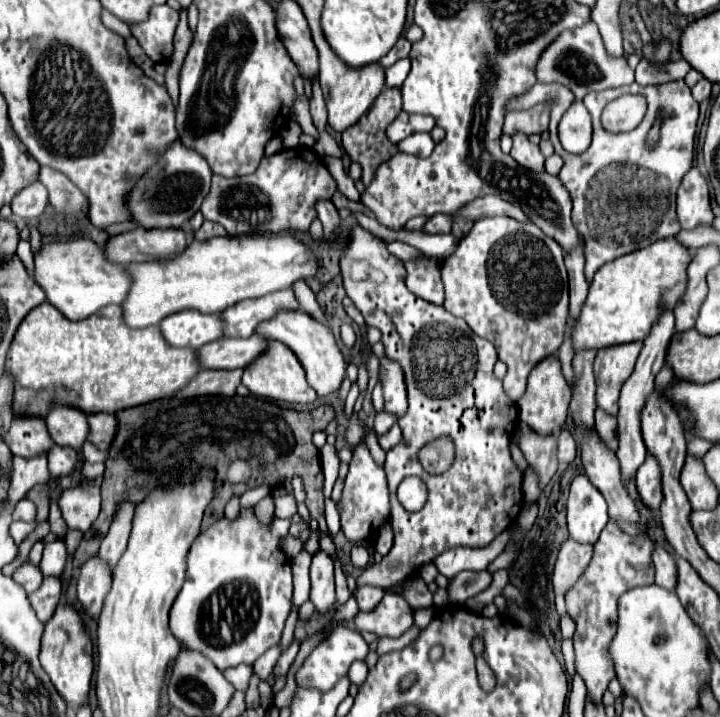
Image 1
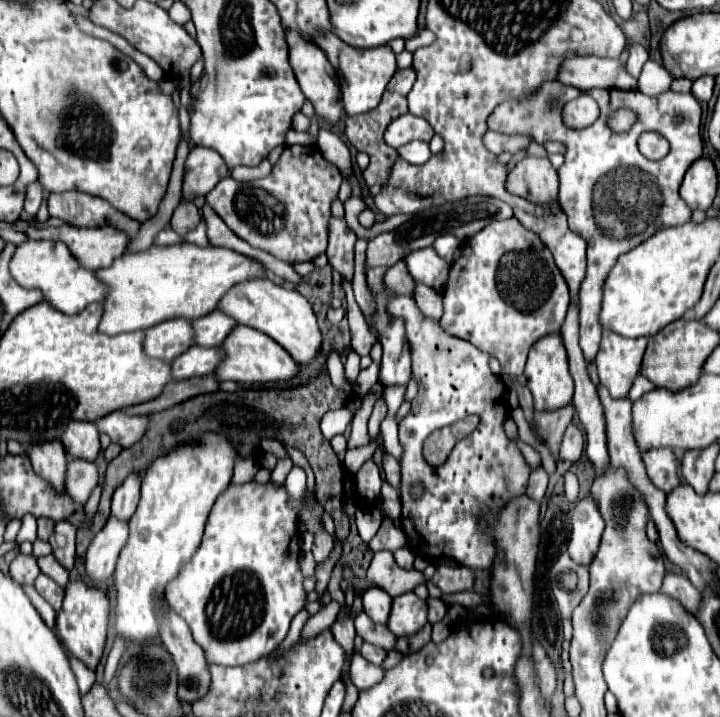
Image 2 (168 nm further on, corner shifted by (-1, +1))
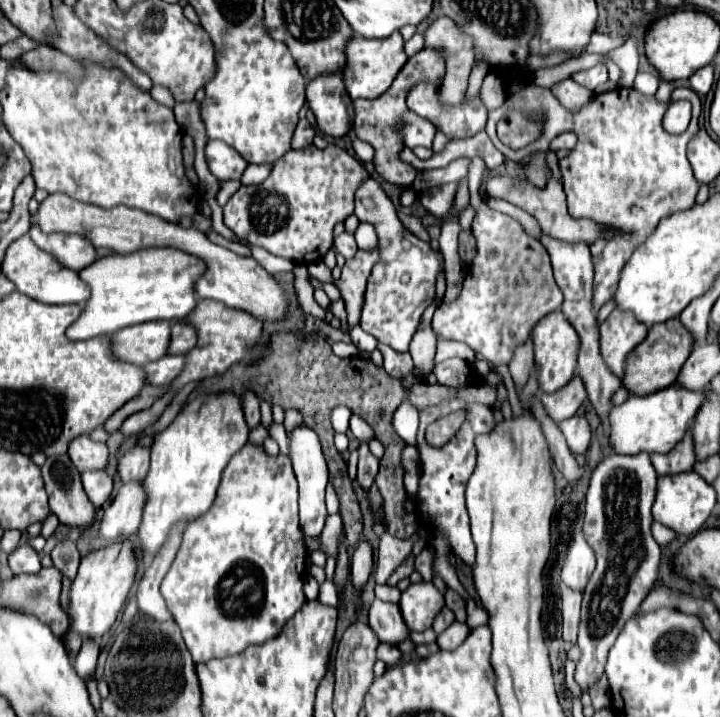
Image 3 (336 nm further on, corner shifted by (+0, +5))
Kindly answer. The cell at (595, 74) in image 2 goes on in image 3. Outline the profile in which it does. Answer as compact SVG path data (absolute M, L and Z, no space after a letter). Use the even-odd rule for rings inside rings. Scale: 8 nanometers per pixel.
M603 63L591 67L591 69L585 69L585 71L577 71L571 75L573 81L577 81L579 85L587 87L589 91L595 91L597 87L605 85L607 83L607 67Z

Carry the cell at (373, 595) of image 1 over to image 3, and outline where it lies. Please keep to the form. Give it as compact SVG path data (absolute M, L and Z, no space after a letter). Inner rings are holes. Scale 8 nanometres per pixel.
M377 597L369 607L369 627L379 637L379 641L387 643L399 643L409 637L409 629L403 623L399 607L395 603L387 603Z

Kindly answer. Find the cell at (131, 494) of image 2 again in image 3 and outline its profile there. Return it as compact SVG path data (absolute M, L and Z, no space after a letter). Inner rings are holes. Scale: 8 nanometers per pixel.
M131 447L119 459L119 477L123 483L127 481L143 481L149 471L149 449L147 447Z

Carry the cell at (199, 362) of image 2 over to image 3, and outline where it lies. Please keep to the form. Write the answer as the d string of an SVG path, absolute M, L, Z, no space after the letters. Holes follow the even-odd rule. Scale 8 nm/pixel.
M165 355L159 361L147 363L143 369L147 371L151 385L165 385L171 383L179 375L179 371L183 371L183 363L185 355Z

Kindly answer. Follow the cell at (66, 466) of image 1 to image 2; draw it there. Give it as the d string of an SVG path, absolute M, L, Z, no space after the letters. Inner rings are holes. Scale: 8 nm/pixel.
M68 459L68 475L66 475L66 489L72 501L84 503L90 499L94 487L98 485L98 471L94 463L84 463L82 459Z

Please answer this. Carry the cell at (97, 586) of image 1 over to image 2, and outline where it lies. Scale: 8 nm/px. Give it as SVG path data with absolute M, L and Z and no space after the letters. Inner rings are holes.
M108 517L104 529L92 539L86 553L86 571L94 583L104 583L116 567L120 549L128 541L128 521Z

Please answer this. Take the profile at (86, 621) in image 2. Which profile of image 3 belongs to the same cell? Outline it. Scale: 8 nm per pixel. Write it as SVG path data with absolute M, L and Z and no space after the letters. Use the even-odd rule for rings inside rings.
M129 541L113 543L105 549L99 549L83 557L79 573L73 579L69 593L69 617L71 617L69 629L77 633L81 639L91 639L91 641L97 641L101 635L105 635L113 627L119 611L125 605L127 593L135 579L135 571L137 571L135 555L133 555L133 545Z

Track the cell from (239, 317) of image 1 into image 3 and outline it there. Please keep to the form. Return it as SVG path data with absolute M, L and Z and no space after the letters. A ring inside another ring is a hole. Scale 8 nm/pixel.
M185 321L173 323L171 347L169 347L171 355L185 355L187 351L191 351L191 347L195 347L195 343L197 343L197 335L189 323L185 323Z

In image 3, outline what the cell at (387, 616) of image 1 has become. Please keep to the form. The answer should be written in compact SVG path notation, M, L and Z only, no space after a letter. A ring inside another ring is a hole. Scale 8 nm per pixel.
M411 583L401 593L401 615L409 631L425 631L431 627L433 617L445 605L443 595L435 589L433 583Z

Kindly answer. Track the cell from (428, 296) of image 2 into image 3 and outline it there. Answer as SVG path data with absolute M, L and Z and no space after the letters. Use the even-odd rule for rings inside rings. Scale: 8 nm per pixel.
M419 325L413 339L409 353L415 361L415 367L423 371L423 375L431 373L433 367L433 355L435 355L435 335L431 331L431 325Z

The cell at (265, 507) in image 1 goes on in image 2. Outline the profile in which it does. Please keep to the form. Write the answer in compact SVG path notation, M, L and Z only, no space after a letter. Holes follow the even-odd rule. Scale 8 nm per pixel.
M290 457L278 459L278 463L276 463L274 471L272 471L272 483L276 483L276 485L284 483L284 479L286 479L286 475L288 475L290 469L292 469L292 459Z

